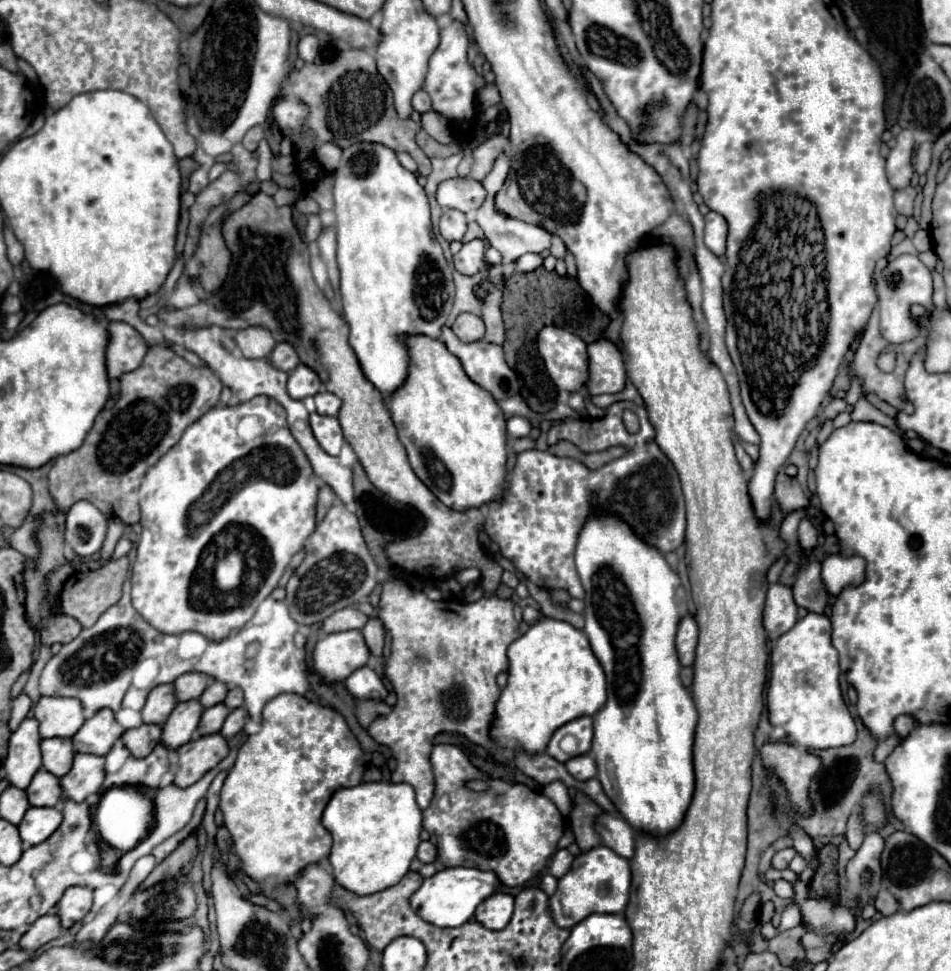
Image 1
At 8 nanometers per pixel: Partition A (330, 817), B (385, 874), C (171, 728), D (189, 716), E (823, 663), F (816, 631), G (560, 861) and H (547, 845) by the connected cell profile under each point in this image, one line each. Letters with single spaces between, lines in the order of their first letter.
A B
C D
E F
G
H

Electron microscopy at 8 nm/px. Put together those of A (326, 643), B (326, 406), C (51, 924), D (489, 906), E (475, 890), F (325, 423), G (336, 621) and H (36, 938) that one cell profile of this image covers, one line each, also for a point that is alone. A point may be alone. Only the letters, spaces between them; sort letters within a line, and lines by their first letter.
A
B
C H
D
E
F
G

